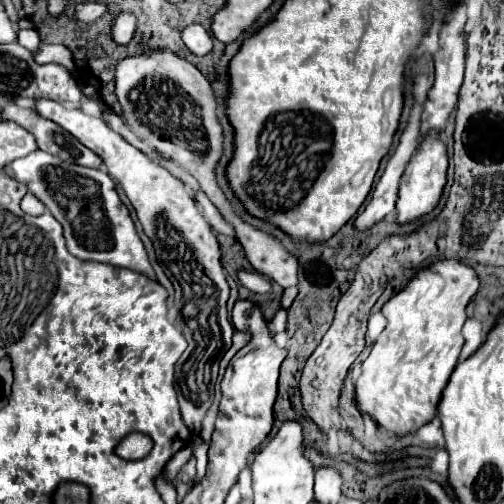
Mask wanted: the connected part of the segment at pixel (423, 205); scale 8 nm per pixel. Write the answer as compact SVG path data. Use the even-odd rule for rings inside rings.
M437 136L423 138L419 150L413 154L411 162L407 164L401 186L399 186L399 198L397 198L397 224L411 224L419 218L431 214L443 194L443 188L447 184L447 150L445 144Z

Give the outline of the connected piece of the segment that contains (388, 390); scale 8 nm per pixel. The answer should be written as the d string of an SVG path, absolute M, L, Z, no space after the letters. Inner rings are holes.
M439 260L433 266L421 270L397 296L393 296L383 306L387 328L377 338L371 354L363 362L361 376L355 382L355 404L361 414L369 416L381 430L387 430L397 438L415 434L421 426L429 424L435 418L443 388L449 382L449 376L455 370L459 352L463 348L461 328L467 318L465 306L477 290L479 278L469 266L457 260Z

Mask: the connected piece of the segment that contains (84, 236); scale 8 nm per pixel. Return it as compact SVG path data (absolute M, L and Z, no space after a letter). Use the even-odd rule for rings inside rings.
M35 150L29 156L17 158L9 166L5 166L5 174L9 178L27 184L29 192L37 196L45 204L45 208L55 216L55 220L63 226L67 250L73 256L81 260L93 260L119 268L129 268L157 282L155 270L147 258L145 246L135 230L129 210L119 200L115 184L107 172L69 164L53 154Z

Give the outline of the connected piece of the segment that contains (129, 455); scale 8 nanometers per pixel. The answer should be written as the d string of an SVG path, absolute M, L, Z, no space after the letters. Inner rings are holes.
M133 432L131 436L127 436L123 440L123 444L119 444L117 454L123 456L125 460L135 460L139 456L145 456L149 450L151 450L151 438L143 436L139 432Z

